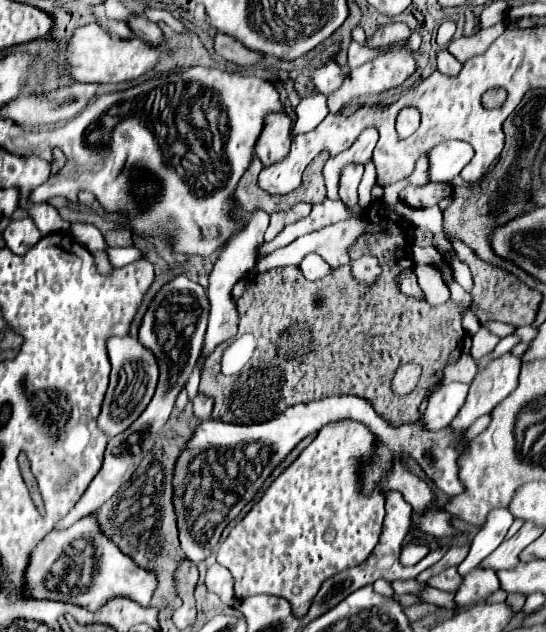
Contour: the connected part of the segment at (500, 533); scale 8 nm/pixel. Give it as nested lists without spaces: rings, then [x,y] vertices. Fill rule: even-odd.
[[[495,509],[487,515],[485,525],[481,527],[481,531],[475,535],[471,549],[467,553],[467,557],[463,559],[463,563],[457,567],[459,573],[465,577],[471,569],[475,569],[489,553],[493,553],[495,549],[503,542],[507,534],[507,529],[513,523],[513,515],[509,509]]]

